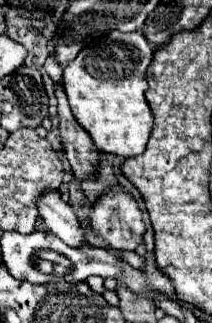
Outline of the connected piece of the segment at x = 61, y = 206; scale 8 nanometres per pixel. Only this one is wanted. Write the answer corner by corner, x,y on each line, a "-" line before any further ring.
48,189
38,195
36,205
46,227
62,241
66,241
68,245
82,245
86,241
78,217
74,215
70,203
62,201
58,189

